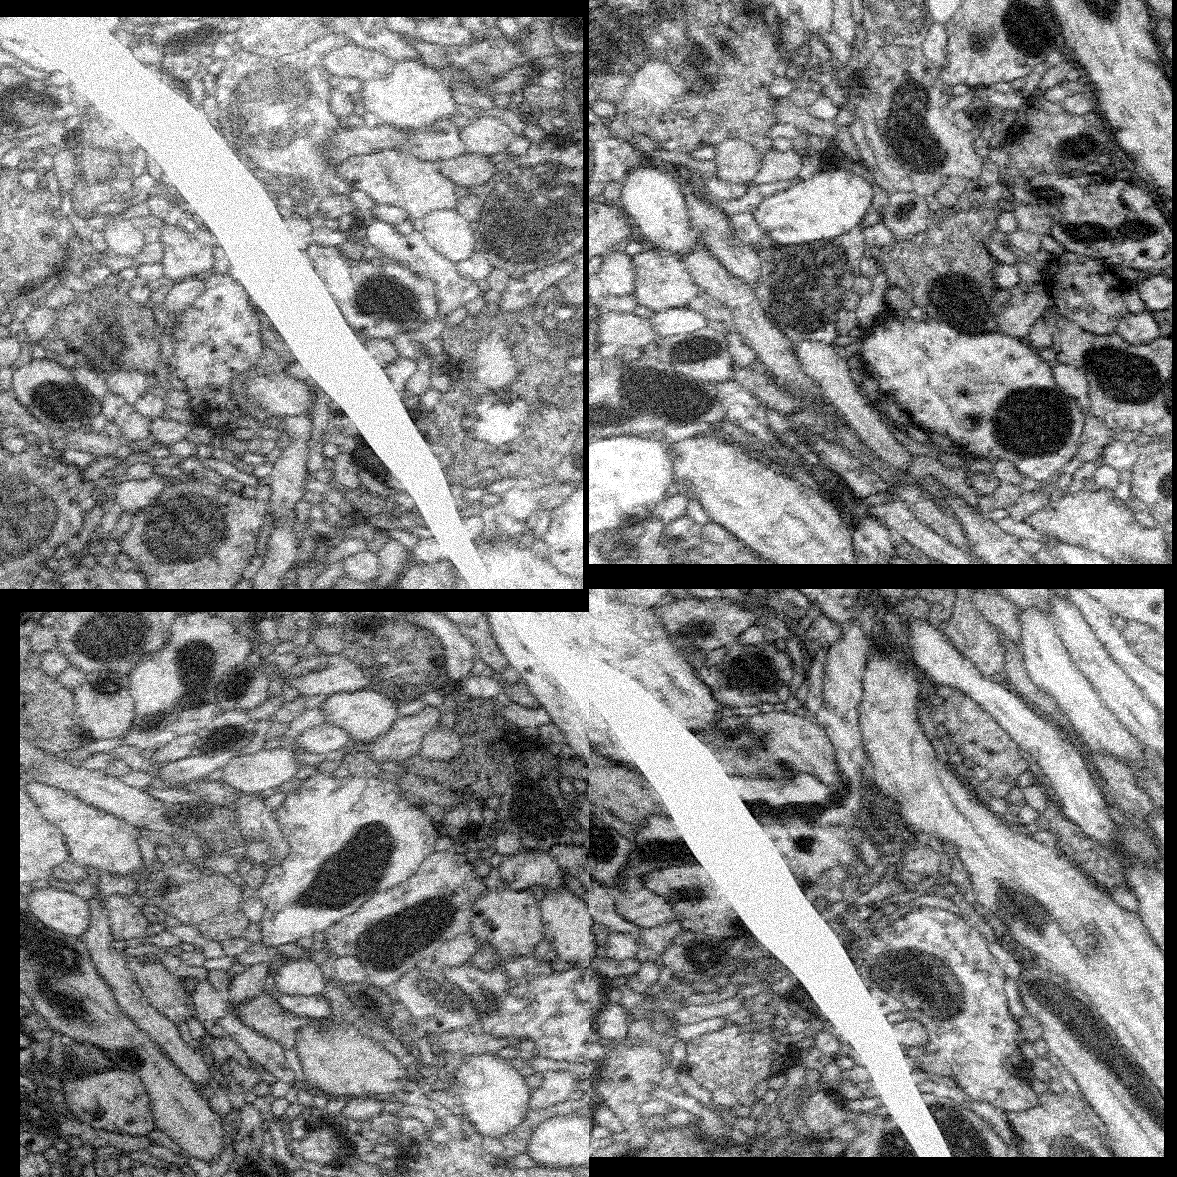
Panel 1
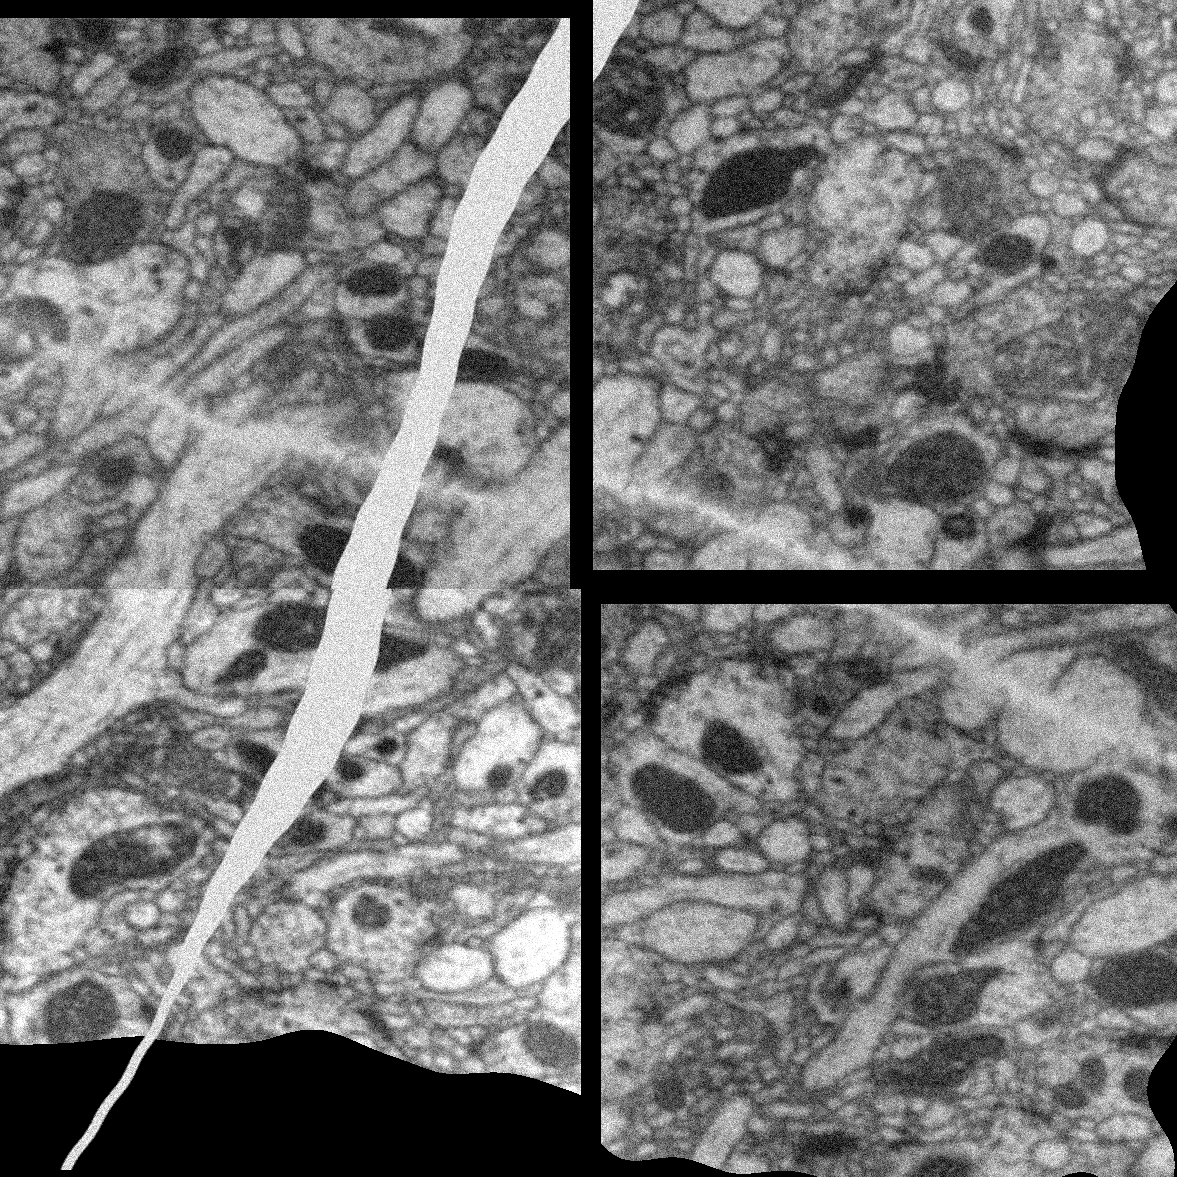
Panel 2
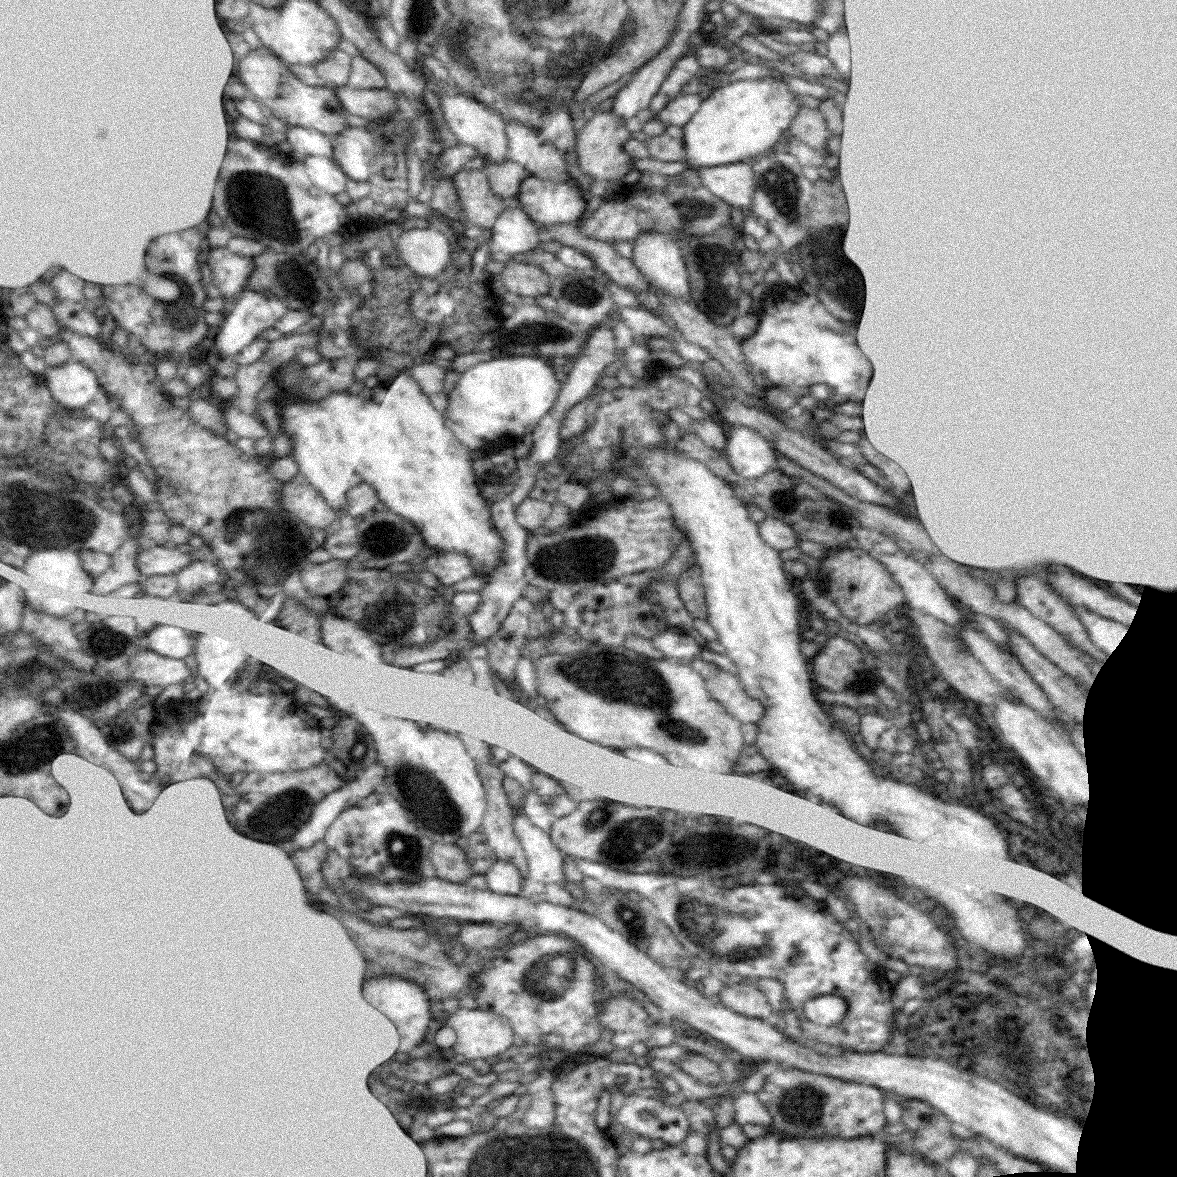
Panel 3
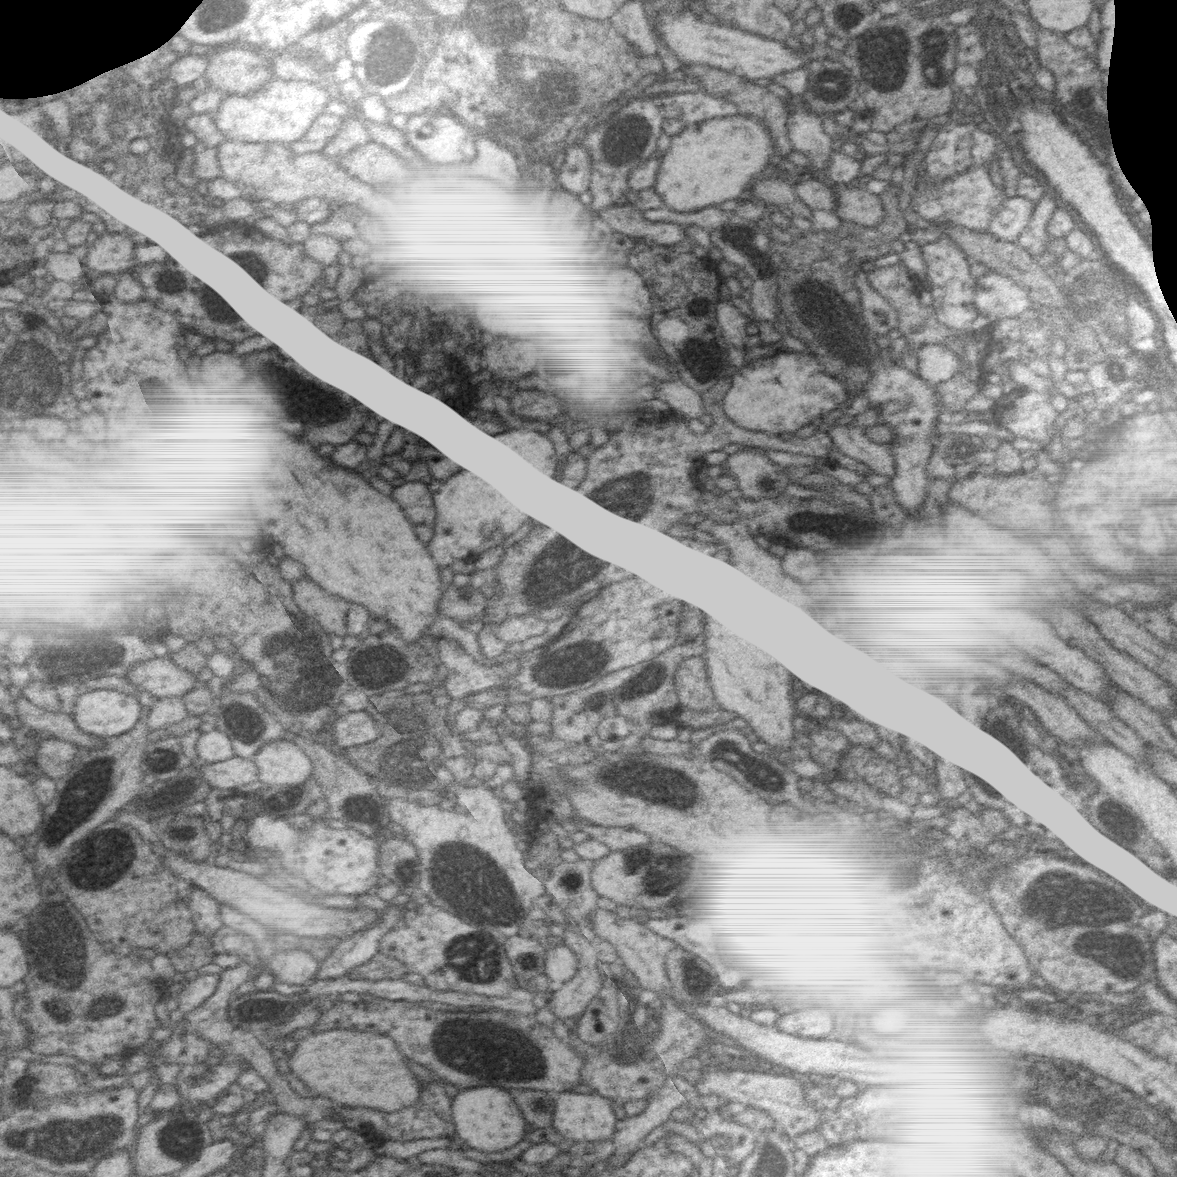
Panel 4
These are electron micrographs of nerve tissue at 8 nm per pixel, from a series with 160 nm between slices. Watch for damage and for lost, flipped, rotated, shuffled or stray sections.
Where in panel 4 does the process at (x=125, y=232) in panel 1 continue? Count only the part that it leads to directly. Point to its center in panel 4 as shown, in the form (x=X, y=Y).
(x=63, y=266)

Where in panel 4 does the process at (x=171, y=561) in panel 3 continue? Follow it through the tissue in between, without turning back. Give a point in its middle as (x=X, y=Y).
(x=161, y=676)

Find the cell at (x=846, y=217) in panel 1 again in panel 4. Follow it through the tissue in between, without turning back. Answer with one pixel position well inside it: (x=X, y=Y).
(x=713, y=161)

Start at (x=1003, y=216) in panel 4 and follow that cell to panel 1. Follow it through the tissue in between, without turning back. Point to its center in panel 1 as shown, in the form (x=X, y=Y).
(x=1160, y=293)

